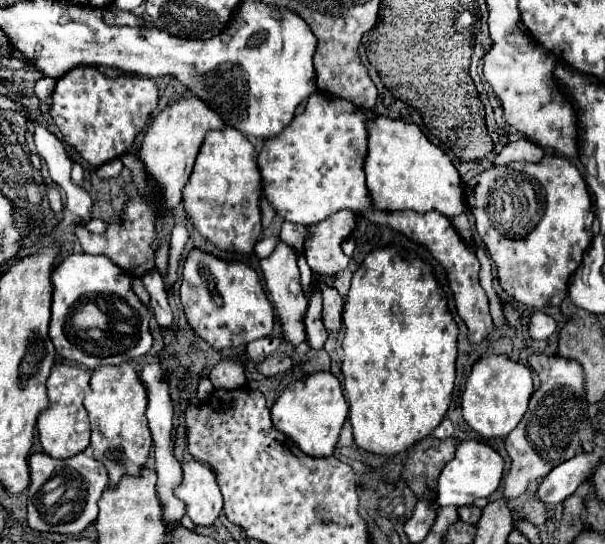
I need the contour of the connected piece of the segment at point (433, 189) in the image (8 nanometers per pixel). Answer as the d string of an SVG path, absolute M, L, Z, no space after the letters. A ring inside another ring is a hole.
M379 116L369 124L369 150L365 158L367 188L377 210L437 210L447 218L467 212L463 182L451 158L429 142L417 124Z

